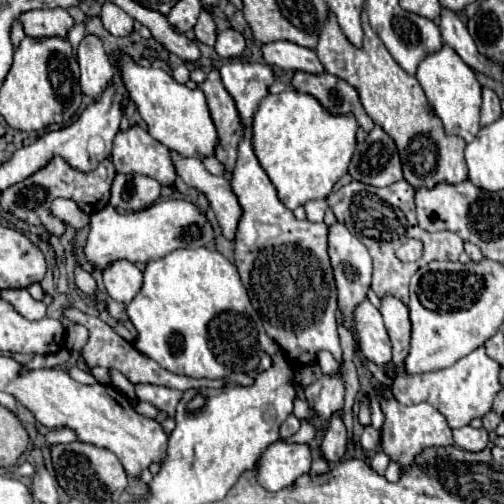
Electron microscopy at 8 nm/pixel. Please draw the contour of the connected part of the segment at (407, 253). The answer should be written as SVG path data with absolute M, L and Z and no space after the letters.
M410 238L408 242L404 242L402 248L398 250L398 258L404 260L404 262L418 260L420 256L422 256L422 242L420 240L414 240L414 238Z

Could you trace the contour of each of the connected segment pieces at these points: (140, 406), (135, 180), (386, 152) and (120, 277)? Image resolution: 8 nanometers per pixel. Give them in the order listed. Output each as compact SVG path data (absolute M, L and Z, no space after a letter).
M136 402L134 410L136 410L138 414L142 414L142 416L150 418L150 420L158 420L158 418L160 418L160 410L158 410L156 406L148 404L148 402Z
M118 174L112 184L110 204L116 210L142 210L158 200L160 190L162 188L154 178L140 174Z
M376 126L364 140L364 150L356 150L348 174L370 186L390 186L402 180L402 166L394 140Z
M118 260L114 264L110 264L104 272L104 286L108 290L108 294L118 300L128 304L130 300L134 300L134 296L140 292L142 288L142 270L126 260Z

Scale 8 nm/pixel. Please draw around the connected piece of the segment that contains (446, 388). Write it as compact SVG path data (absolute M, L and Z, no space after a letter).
M476 348L472 354L454 362L450 368L442 368L438 372L426 372L418 376L406 376L404 372L398 372L394 376L392 394L400 404L406 406L428 402L438 412L442 412L442 416L446 416L450 428L460 428L468 426L474 418L482 418L486 412L492 410L492 400L500 392L498 372L500 364L492 360L484 352L484 348Z

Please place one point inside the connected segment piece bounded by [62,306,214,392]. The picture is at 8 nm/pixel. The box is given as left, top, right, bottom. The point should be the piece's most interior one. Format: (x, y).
(105, 348)

